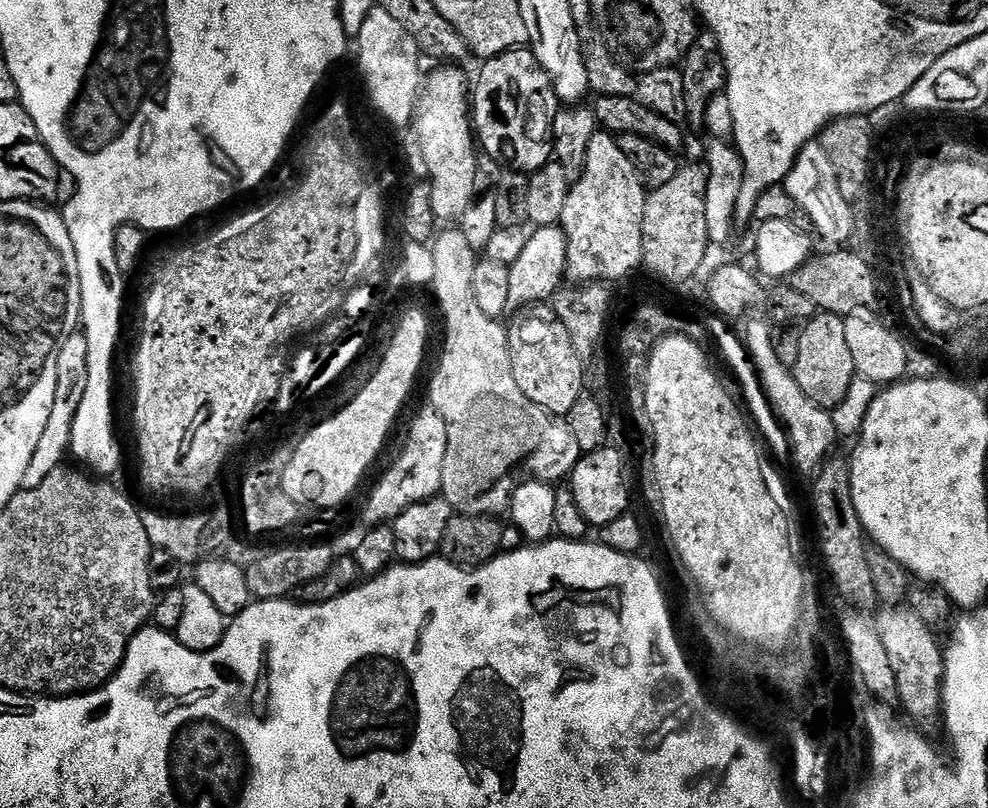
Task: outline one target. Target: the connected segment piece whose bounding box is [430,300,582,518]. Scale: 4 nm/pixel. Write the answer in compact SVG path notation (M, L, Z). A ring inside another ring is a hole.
M472 300L468 304L468 310L464 310L462 314L456 314L456 316L462 316L462 328L460 328L460 334L458 334L458 324L456 320L458 318L452 318L451 326L446 328L444 332L444 353L440 356L440 365L436 368L436 373L432 376L432 400L430 400L431 407L436 409L436 413L444 419L446 424L446 438L448 439L448 445L446 446L446 458L442 462L442 482L440 483L440 492L444 497L444 501L452 508L453 513L461 516L490 516L493 518L499 517L500 511L509 507L512 492L516 488L516 485L521 483L525 478L531 478L533 480L541 480L543 482L560 482L560 480L569 475L572 471L572 467L580 461L581 453L578 450L578 442L574 442L574 434L570 434L567 423L563 419L554 418L544 408L540 408L534 402L530 402L530 398L526 398L526 394L522 394L522 390L518 390L518 382L514 382L514 374L510 370L510 354L508 353L508 333L505 325L500 320L491 320L486 318L480 311L479 314L474 314L474 318L478 320L478 334L470 334L468 336L468 330L466 330L466 322L468 318L464 314L470 314L477 308L477 303Z

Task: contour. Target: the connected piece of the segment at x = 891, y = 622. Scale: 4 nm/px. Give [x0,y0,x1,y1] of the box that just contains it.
[875,606,944,725]

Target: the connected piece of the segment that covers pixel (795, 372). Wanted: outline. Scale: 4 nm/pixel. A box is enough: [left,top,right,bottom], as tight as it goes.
[790,314,857,409]

